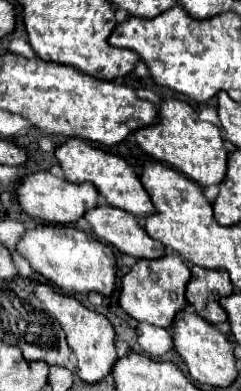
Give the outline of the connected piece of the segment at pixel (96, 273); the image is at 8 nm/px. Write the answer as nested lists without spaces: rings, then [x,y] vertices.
[[[36,225],[24,231],[22,239],[16,245],[16,251],[24,259],[28,259],[30,267],[36,273],[44,275],[64,293],[98,291],[100,295],[110,295],[114,291],[116,259],[112,249],[84,231],[68,225]]]

